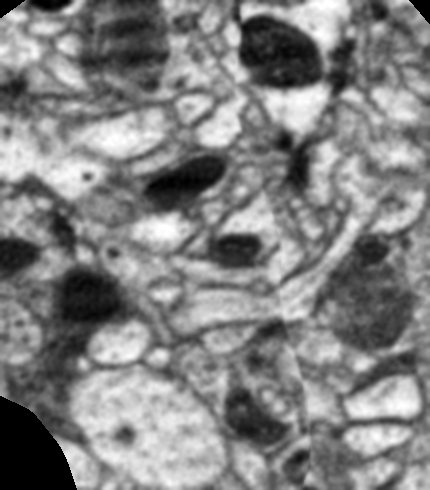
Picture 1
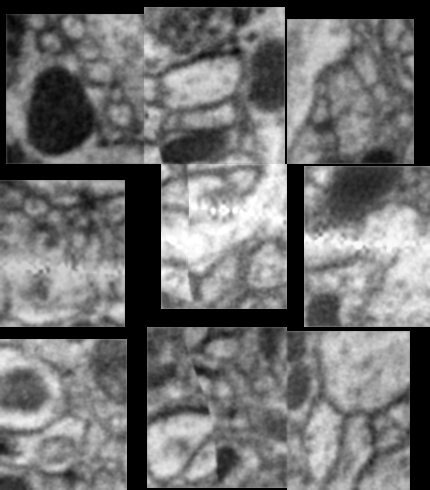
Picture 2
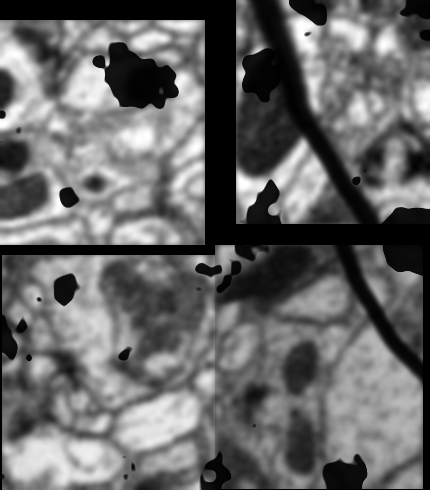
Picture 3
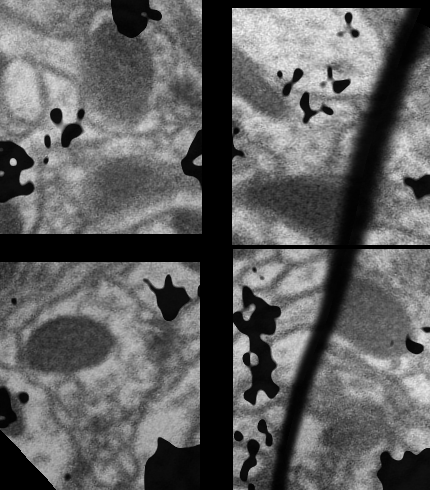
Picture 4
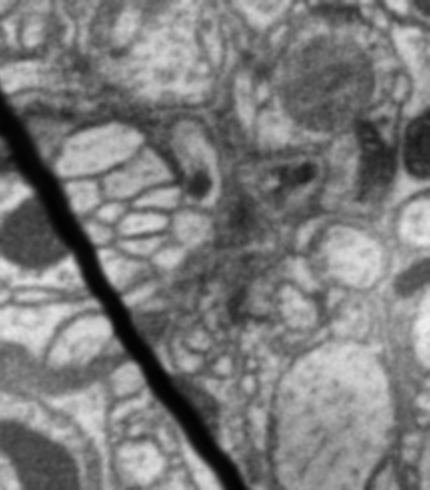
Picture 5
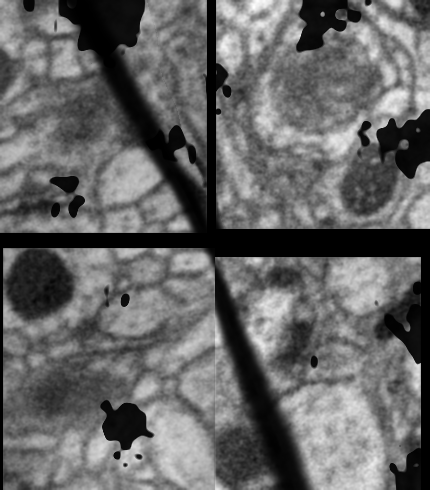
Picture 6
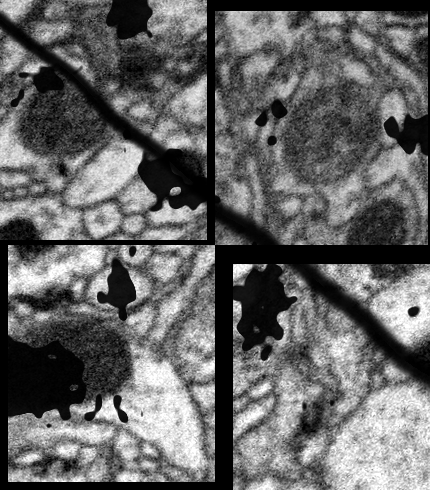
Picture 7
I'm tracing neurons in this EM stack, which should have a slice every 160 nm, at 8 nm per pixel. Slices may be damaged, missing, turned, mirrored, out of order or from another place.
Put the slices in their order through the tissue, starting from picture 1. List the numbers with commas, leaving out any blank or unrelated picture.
1, 2, 3, 4, 5, 6, 7

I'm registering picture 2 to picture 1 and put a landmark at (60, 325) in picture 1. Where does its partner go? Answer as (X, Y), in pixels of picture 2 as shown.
(415, 180)

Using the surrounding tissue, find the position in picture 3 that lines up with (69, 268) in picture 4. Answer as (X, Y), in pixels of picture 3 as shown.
(35, 147)

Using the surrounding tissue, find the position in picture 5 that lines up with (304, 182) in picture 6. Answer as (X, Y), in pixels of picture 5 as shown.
(300, 183)

